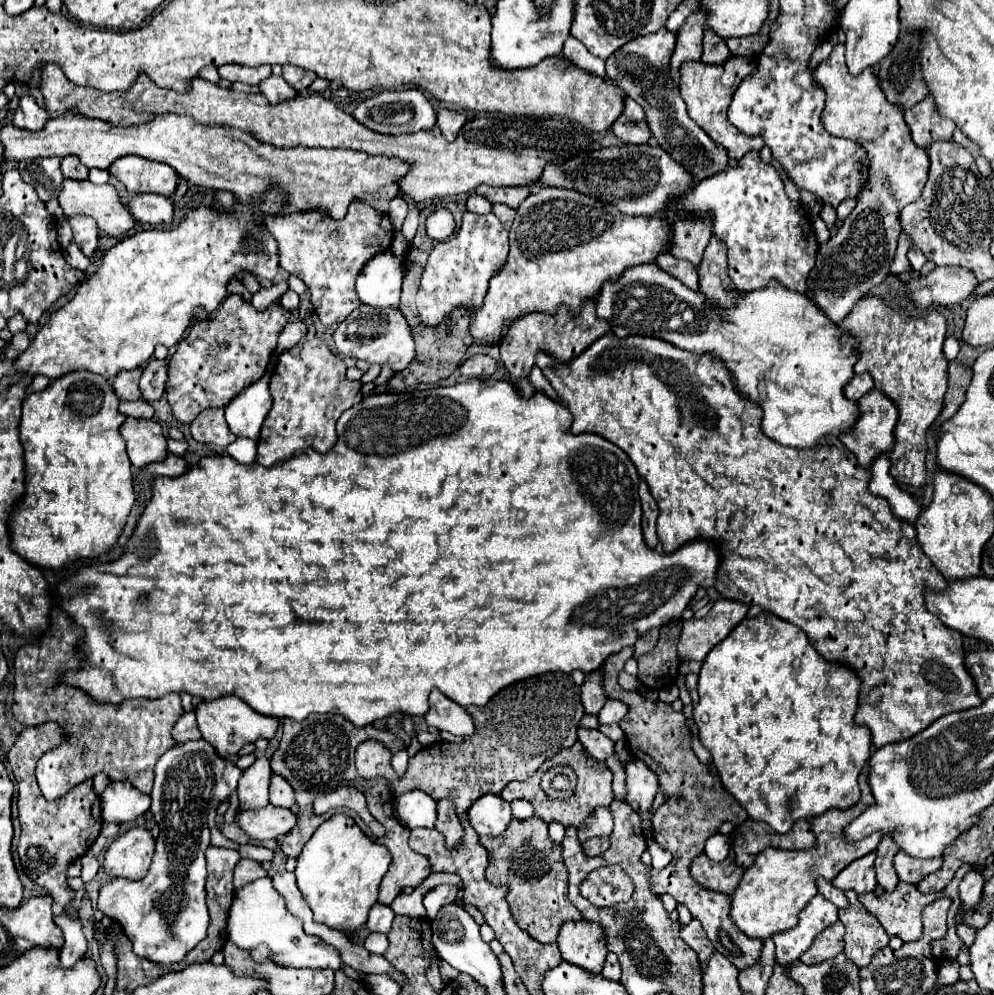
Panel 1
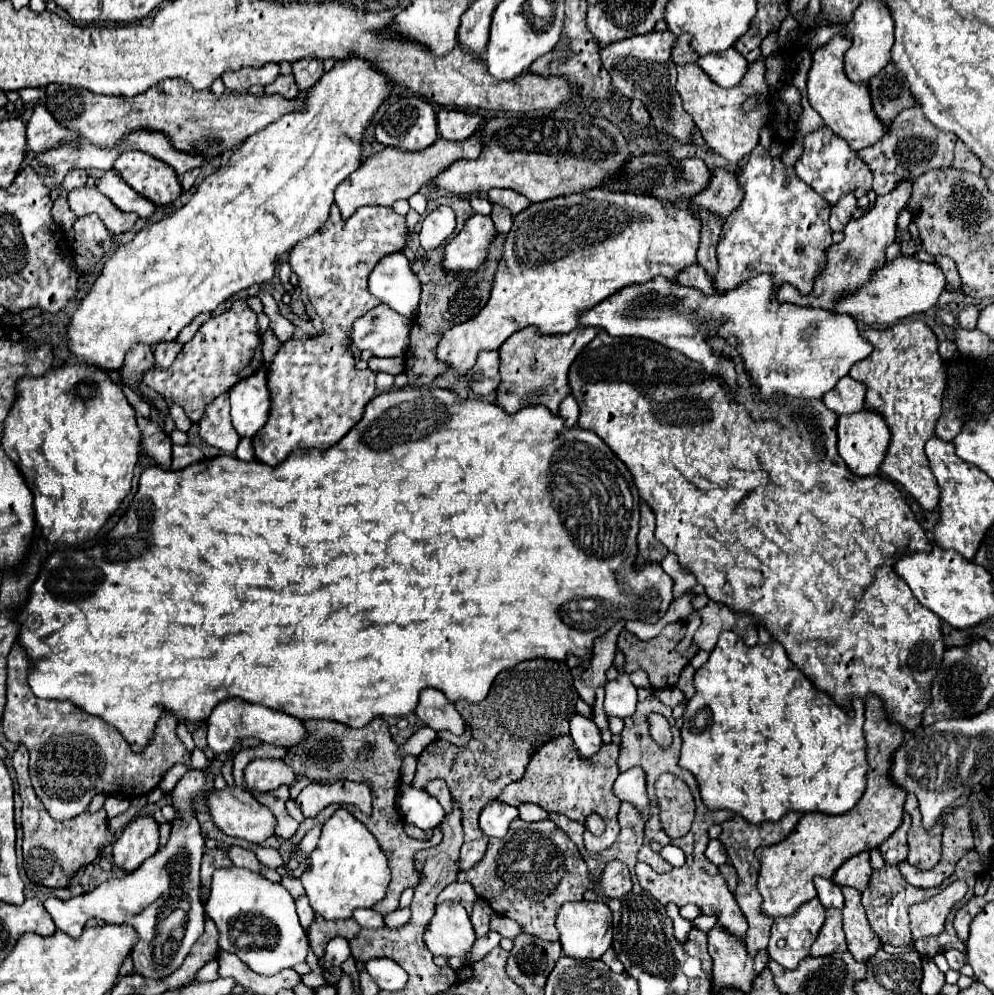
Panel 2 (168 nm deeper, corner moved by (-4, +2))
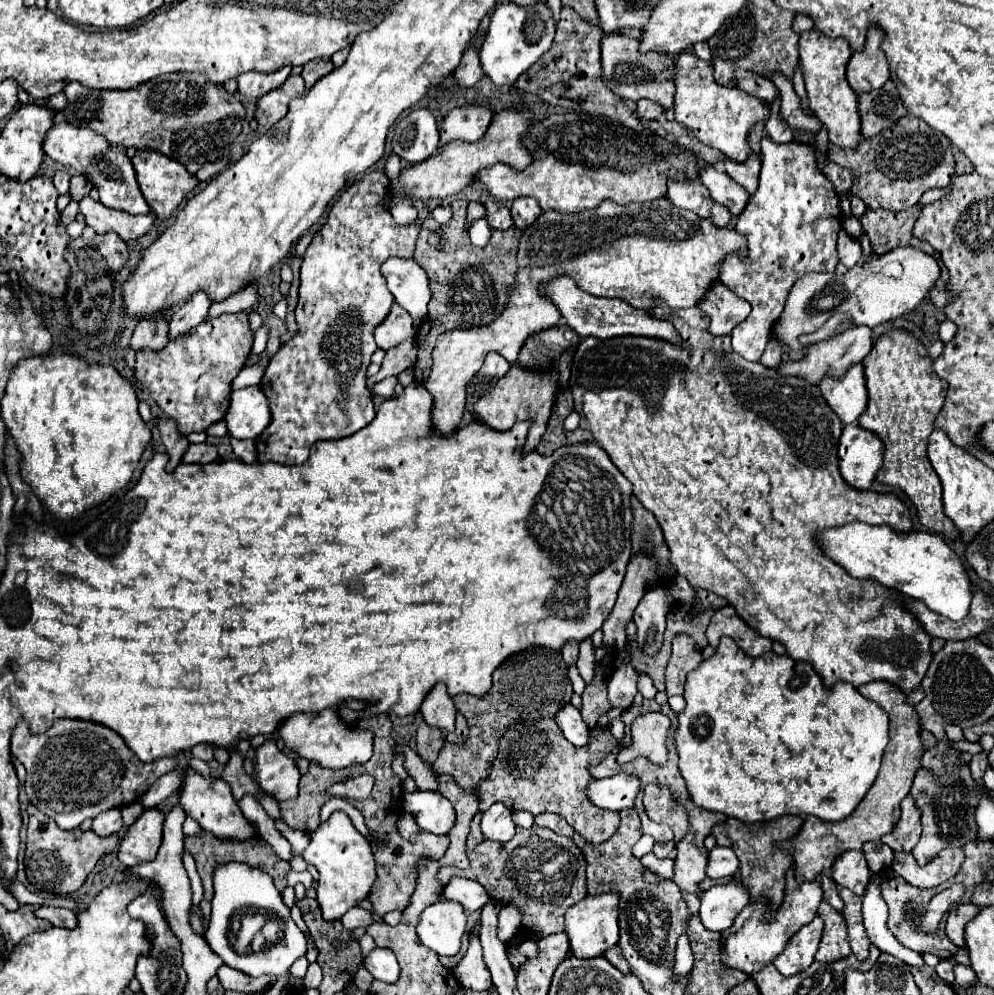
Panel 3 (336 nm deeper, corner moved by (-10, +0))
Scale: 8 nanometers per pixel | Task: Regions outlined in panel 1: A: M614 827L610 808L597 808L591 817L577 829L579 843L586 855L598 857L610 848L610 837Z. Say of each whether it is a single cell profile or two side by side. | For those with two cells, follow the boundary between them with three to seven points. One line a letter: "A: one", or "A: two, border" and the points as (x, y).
A: two, border (608, 836), (593, 836), (581, 844)

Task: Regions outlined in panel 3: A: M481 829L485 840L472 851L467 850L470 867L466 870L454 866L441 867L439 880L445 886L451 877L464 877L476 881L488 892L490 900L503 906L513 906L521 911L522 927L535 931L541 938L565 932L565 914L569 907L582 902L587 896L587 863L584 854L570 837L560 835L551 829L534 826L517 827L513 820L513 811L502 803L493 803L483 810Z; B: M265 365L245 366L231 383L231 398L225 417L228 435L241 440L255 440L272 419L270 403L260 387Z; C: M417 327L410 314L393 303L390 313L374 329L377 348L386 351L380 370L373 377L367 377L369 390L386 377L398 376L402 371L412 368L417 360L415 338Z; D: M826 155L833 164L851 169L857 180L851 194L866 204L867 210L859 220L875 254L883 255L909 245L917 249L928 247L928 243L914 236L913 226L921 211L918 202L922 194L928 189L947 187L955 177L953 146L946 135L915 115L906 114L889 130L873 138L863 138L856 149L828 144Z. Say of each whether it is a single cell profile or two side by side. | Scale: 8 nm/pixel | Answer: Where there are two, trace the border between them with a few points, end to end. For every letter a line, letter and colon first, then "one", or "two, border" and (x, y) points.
A: two, border (517, 827), (513, 837), (505, 842), (485, 839)
B: two, border (258, 384), (244, 386), (231, 390)
C: two, border (413, 337), (403, 340), (386, 351)
D: two, border (917, 204), (902, 210), (888, 210), (886, 208), (867, 209)

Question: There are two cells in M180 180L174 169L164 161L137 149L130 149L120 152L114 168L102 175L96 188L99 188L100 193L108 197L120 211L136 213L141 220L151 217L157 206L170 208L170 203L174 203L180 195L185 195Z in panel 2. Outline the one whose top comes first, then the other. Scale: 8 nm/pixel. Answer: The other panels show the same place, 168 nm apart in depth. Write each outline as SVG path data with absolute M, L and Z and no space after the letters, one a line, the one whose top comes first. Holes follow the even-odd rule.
M137 149L120 152L113 169L127 185L153 205L170 208L170 203L185 195L181 179L170 165Z
M113 168L102 175L96 188L99 188L100 193L108 197L120 211L136 213L140 220L151 217L157 209L157 205L136 193Z

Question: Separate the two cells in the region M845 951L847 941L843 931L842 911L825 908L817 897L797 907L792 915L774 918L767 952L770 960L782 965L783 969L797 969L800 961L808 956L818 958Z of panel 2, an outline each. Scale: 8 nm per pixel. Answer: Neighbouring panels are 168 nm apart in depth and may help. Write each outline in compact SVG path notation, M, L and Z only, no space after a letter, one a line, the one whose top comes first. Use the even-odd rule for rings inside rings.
M817 897L810 899L807 903L797 907L796 912L788 916L774 918L771 928L771 937L767 947L770 960L782 965L783 969L797 969L800 961L809 956L810 948L818 936L820 928L825 920L825 907L820 903Z
M825 908L824 924L810 948L809 957L818 958L845 951L847 951L847 941L843 931L842 911L836 908Z

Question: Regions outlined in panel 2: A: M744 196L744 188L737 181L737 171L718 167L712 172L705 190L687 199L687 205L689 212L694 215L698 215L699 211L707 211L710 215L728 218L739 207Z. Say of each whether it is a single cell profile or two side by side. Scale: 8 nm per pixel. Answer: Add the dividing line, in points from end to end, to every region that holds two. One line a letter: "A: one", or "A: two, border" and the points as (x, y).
A: one

